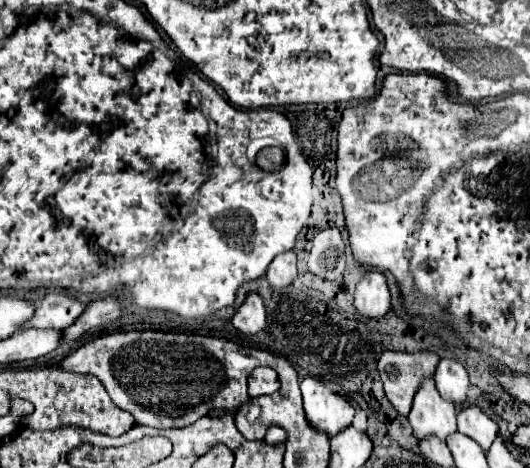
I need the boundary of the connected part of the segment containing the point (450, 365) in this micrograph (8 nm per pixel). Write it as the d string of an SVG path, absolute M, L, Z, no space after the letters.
M442 358L436 366L434 380L436 380L436 388L442 394L442 398L448 398L452 402L466 400L470 382L468 382L468 372L464 370L464 366L460 362Z

